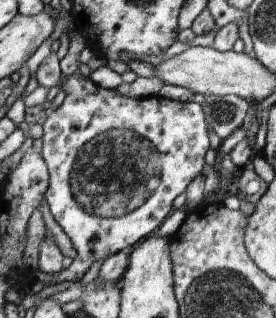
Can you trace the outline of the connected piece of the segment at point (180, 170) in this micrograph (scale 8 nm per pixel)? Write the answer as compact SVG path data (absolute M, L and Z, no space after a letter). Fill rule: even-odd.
M77 34L70 40L68 52L60 60L58 89L65 90L65 99L57 110L45 117L41 152L52 175L45 198L55 220L71 239L78 257L64 273L47 274L37 269L32 274L33 284L30 288L23 288L25 295L38 294L49 281L80 280L93 262L120 250L134 248L167 218L173 208L173 200L185 192L190 180L203 170L205 153L210 148L202 105L160 96L134 99L124 97L116 90L95 85L79 71L79 54L84 48L87 48L86 40L83 35Z

